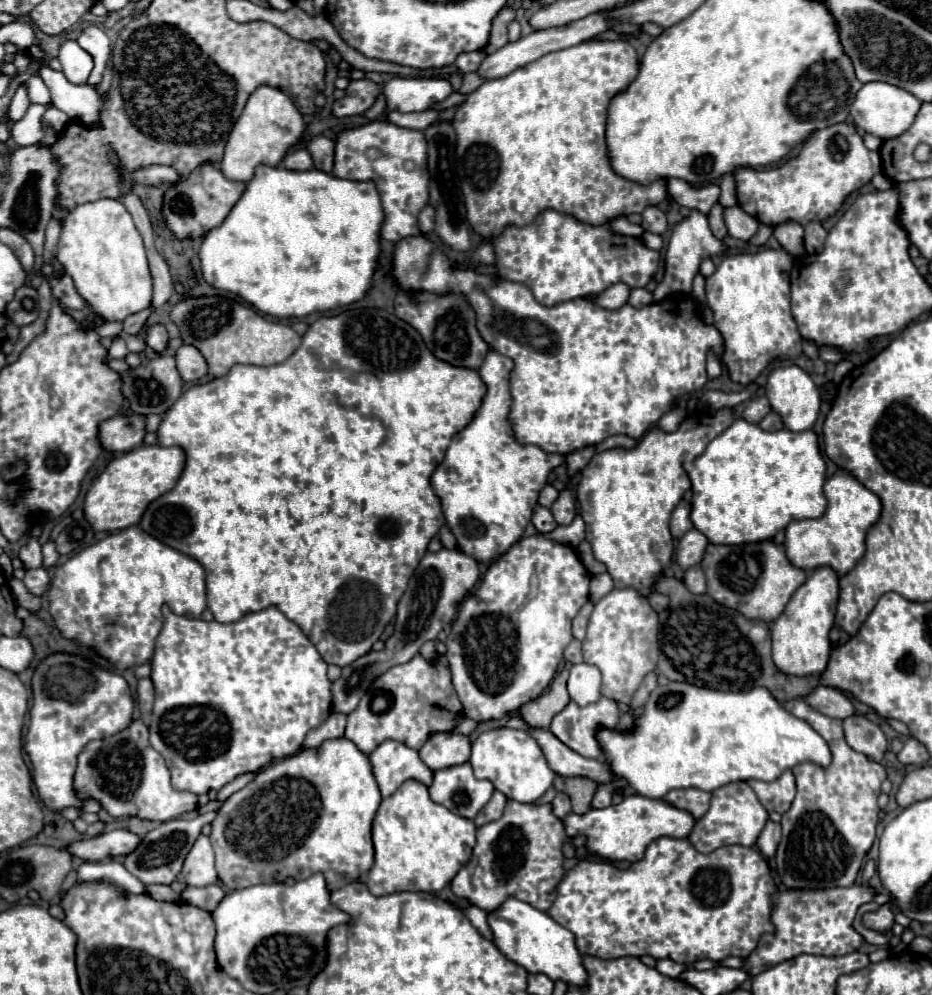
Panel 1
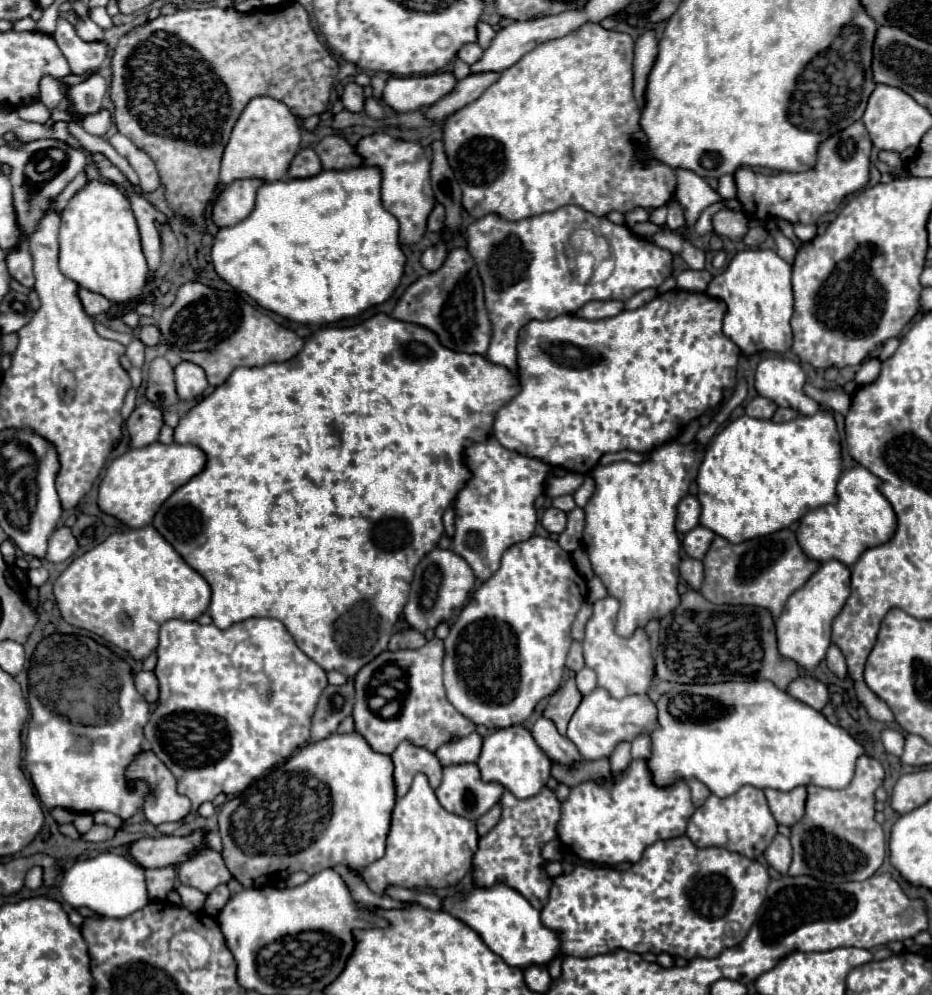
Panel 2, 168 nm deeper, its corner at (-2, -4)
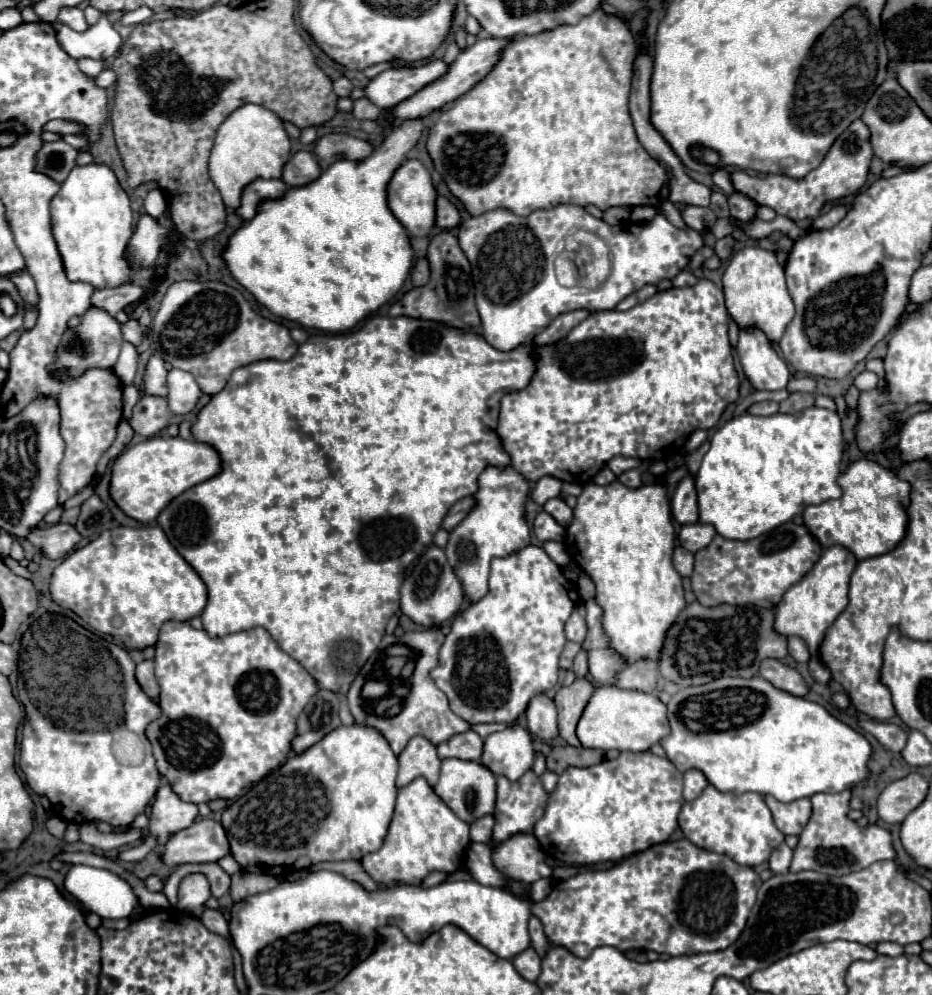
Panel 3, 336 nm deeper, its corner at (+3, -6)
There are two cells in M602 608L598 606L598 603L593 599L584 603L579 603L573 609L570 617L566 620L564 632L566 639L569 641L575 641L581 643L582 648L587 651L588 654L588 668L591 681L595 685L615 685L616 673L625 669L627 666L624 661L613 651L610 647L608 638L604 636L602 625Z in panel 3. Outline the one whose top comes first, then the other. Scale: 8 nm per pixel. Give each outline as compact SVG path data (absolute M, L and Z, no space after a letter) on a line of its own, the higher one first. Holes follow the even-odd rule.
M593 599L584 602L586 609L587 635L582 648L588 654L588 668L591 681L595 685L615 685L616 673L627 666L610 647L604 636L601 618L602 608Z
M579 603L573 609L570 617L566 620L564 632L566 639L583 643L587 635L586 609L584 603Z

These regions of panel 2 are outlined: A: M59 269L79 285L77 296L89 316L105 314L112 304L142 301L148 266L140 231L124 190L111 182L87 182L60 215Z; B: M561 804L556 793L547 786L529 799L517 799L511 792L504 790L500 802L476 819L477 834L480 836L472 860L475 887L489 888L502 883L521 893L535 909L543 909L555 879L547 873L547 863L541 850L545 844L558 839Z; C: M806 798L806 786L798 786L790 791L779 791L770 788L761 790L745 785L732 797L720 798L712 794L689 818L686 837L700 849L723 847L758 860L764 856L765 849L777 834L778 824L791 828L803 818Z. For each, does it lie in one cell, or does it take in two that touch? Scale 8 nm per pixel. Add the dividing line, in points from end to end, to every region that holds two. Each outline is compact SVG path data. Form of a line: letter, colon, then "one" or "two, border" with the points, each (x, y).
A: two, border (79, 288), (86, 288), (97, 292), (105, 296), (112, 303)
B: two, border (500, 802), (500, 818), (489, 830), (480, 836)
C: two, border (763, 790), (768, 809), (778, 823)

